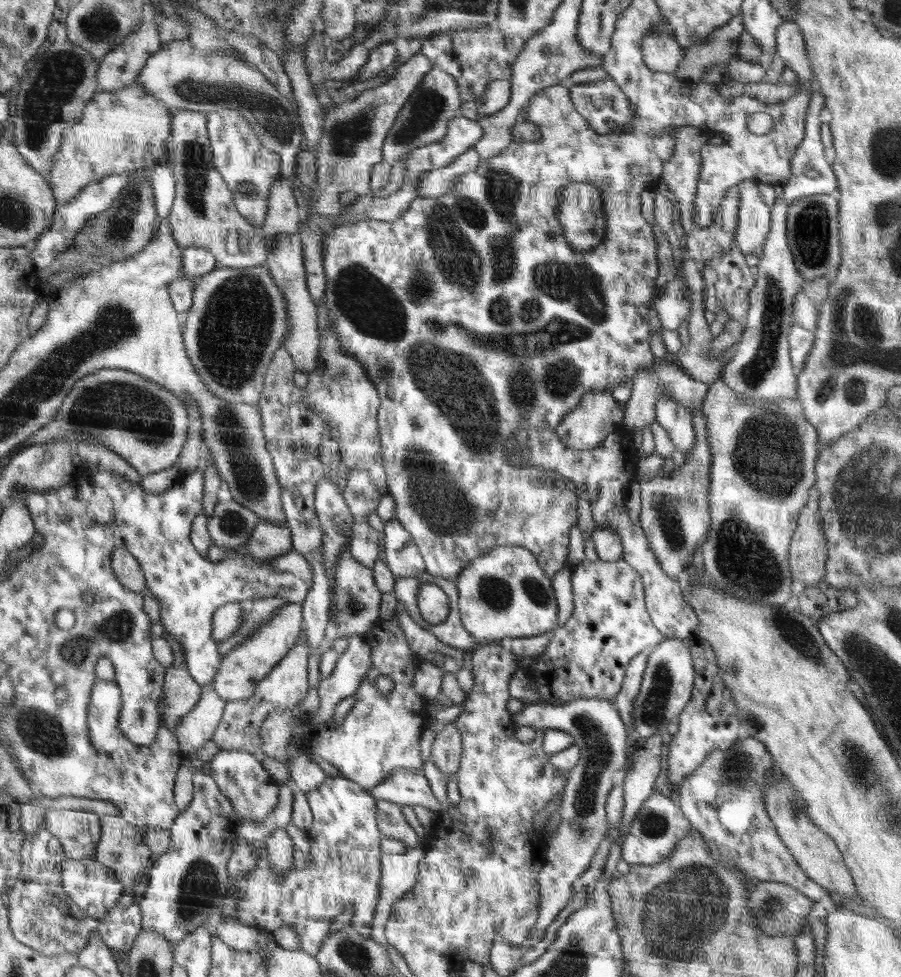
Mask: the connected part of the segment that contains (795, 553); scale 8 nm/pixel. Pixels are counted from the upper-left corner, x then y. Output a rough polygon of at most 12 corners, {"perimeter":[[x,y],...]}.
{"perimeter":[[812,502],[800,511],[789,546],[794,580],[824,579],[827,538]]}

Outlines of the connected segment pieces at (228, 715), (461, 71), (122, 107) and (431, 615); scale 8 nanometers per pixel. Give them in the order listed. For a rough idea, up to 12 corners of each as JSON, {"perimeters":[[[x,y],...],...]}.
{"perimeters":[[[301,636],[257,682],[227,702],[211,740],[259,750],[267,714],[308,694],[309,642]],[[495,24],[420,38],[462,102],[509,79],[523,38]],[[138,79],[95,94],[49,178],[91,182],[167,158],[172,114]],[[436,584],[418,589],[416,602],[429,625],[443,623],[449,598]]]}

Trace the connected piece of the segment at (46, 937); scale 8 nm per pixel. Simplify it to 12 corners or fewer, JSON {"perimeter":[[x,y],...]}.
{"perimeter":[[46,827],[26,837],[8,890],[15,939],[78,953],[98,920],[61,883],[65,854]]}

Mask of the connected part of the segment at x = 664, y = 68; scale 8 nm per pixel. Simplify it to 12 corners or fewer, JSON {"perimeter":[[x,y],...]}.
{"perimeter":[[666,23],[642,40],[650,70],[674,74],[682,46]]}

